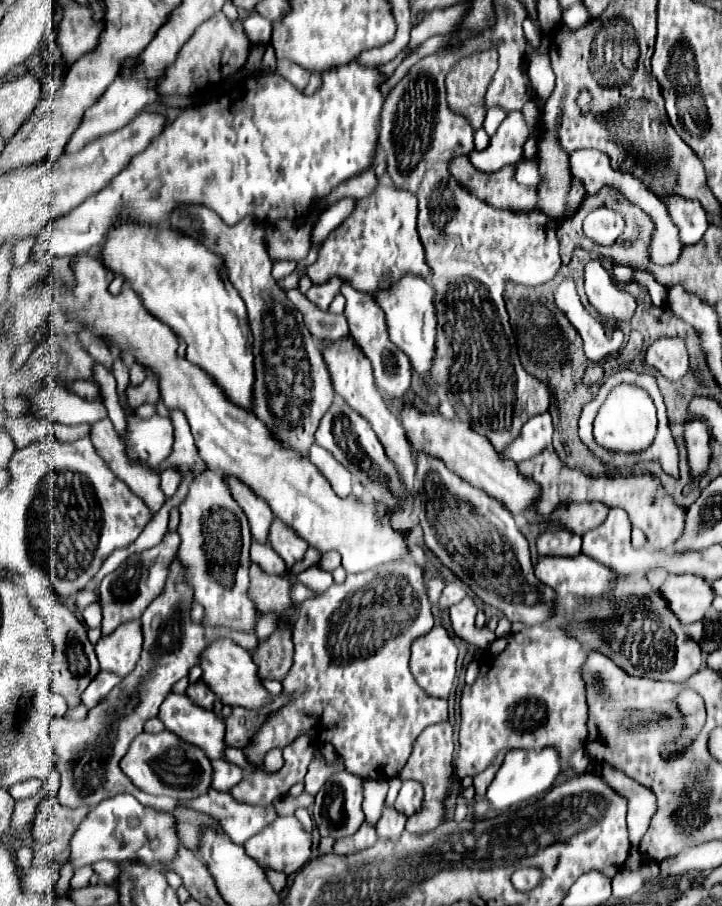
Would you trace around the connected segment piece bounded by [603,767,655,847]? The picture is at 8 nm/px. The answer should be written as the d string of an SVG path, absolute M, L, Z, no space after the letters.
M603 767L603 779L627 799L627 825L629 825L629 841L633 847L639 845L643 833L649 827L649 819L655 811L655 795L651 789L629 779L625 773Z

